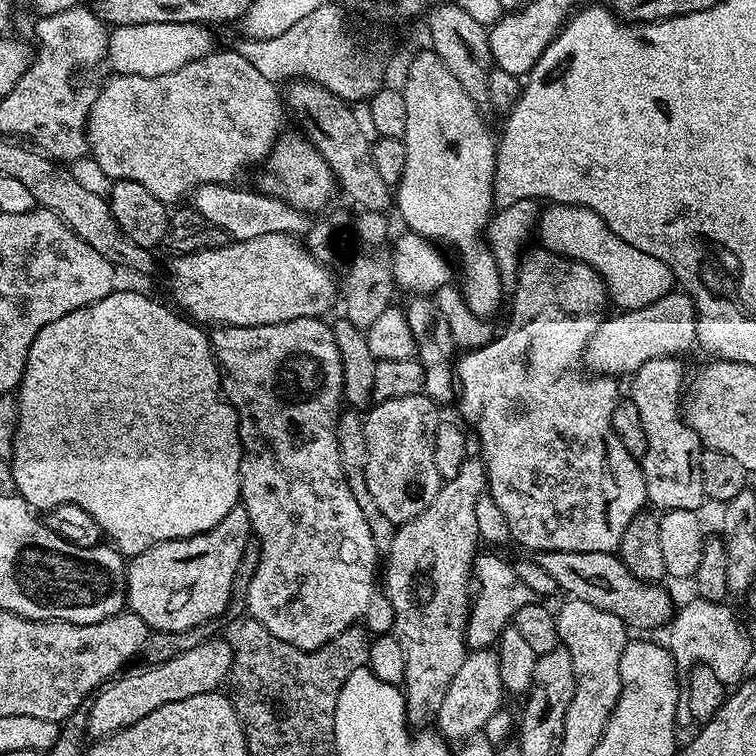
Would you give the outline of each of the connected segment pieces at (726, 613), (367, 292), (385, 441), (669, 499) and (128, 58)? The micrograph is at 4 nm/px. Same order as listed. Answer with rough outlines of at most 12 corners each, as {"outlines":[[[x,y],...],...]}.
{"outlines":[[[697,597],[666,642],[677,667],[745,677],[752,644],[729,606]],[[355,213],[343,319],[367,328],[393,307],[388,216]],[[423,394],[363,417],[370,498],[397,526],[438,494],[442,423]],[[650,358],[630,377],[646,430],[649,501],[706,504],[702,445],[682,411],[684,362]],[[203,24],[112,28],[118,76],[170,74],[213,51]]]}

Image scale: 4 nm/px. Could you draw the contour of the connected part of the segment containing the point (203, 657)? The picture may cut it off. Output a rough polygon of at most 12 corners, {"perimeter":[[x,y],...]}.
{"perimeter":[[227,639],[204,640],[91,697],[89,737],[126,726],[232,671]]}

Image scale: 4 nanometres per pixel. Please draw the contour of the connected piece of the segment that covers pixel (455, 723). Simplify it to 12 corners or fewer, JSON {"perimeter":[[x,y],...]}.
{"perimeter":[[469,651],[436,712],[463,742],[506,700],[500,658]]}

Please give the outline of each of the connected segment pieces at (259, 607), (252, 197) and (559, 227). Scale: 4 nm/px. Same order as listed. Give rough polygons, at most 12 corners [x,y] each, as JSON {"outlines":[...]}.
{"outlines":[[[315,316],[216,326],[260,540],[247,615],[392,632]],[[206,183],[191,205],[237,240],[307,233],[307,213],[241,186]],[[545,203],[539,247],[580,260],[620,310],[674,288],[672,268],[594,210]]]}

